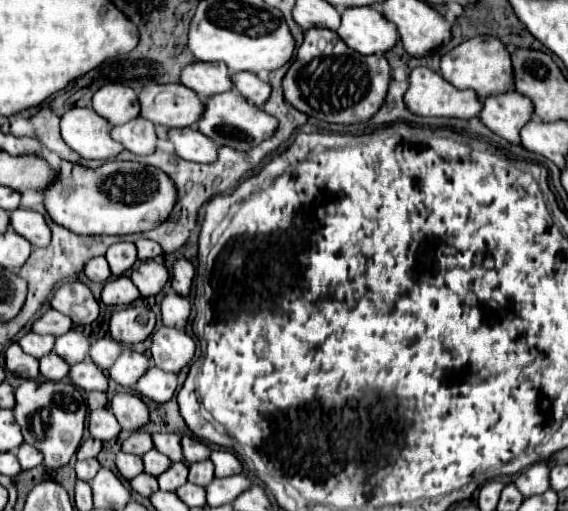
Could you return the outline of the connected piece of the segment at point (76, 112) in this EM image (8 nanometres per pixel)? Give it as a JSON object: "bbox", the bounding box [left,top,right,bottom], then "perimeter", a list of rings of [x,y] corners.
{"bbox":[62,108,124,158],"perimeter":[[[70,108],[62,116],[62,138],[82,158],[116,158],[124,146],[110,136],[110,124],[92,108]]]}

